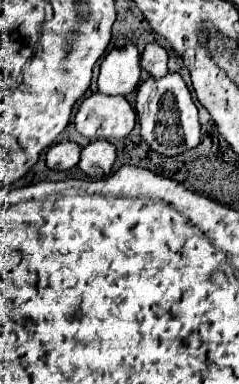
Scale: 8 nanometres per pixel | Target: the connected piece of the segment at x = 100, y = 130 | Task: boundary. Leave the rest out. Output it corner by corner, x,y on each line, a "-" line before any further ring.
93,93
75,115
75,129
91,139
123,139
135,127
135,111
125,97

